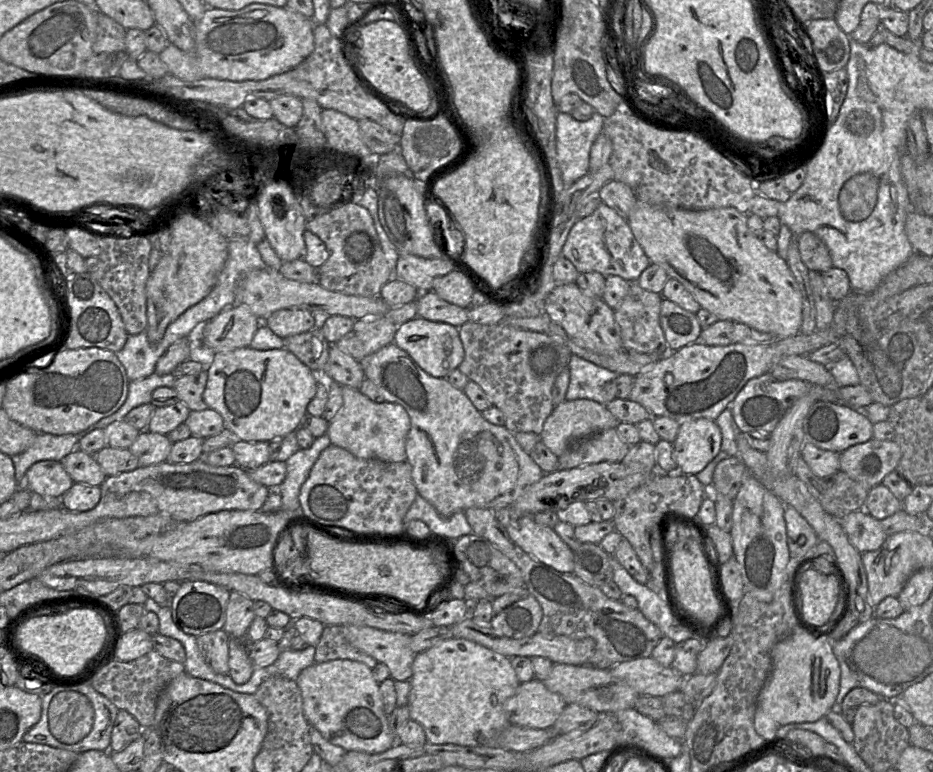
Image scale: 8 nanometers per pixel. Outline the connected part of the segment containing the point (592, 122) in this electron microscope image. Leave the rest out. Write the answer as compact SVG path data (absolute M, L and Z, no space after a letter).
M558 112L556 153L565 187L588 174L590 151L603 132L604 120L598 112L587 121L577 121L569 113Z

